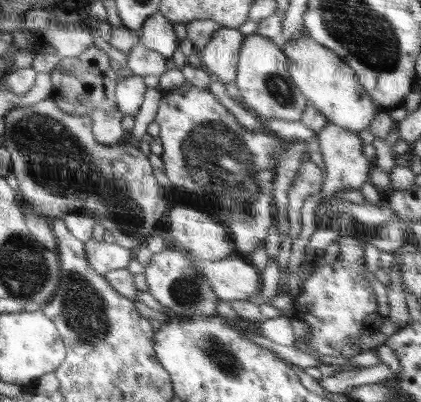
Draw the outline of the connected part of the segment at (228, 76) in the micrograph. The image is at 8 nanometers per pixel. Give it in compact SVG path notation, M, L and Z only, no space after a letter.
M236 28L218 29L210 42L206 44L201 54L201 60L207 71L222 83L234 83L239 51L244 36Z

